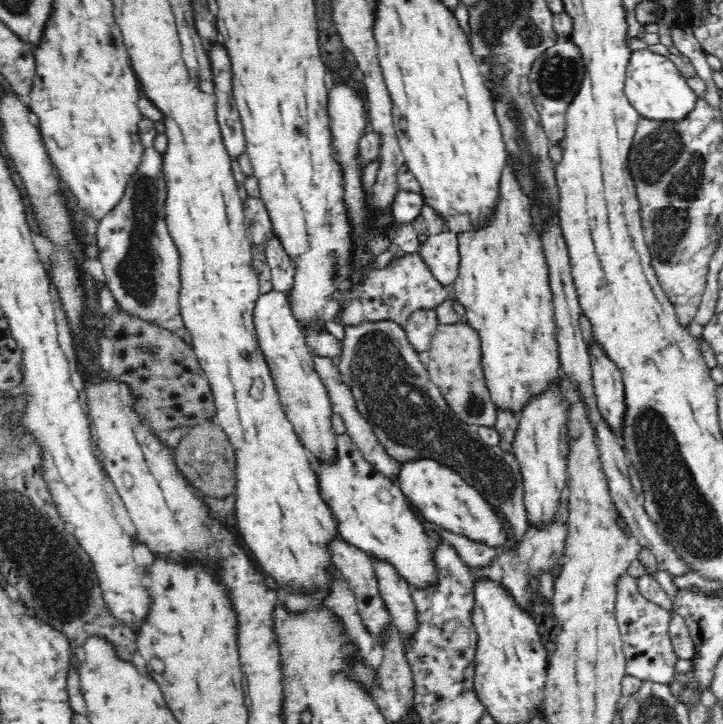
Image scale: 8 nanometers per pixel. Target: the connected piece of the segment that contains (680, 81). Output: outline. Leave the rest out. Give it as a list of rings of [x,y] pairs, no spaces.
[[[648,47],[642,48],[631,52],[626,66],[625,93],[641,116],[678,119],[686,116],[699,99],[688,87],[686,79],[668,57],[652,52]]]

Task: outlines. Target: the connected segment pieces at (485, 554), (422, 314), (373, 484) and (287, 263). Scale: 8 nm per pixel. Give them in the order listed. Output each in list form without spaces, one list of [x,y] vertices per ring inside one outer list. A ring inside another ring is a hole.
[[[445,528],[438,530],[440,538],[450,545],[461,561],[467,566],[484,566],[490,562],[490,558],[494,558],[496,551],[483,544],[476,543],[469,538],[456,535]]]
[[[416,311],[410,320],[402,326],[408,342],[424,359],[431,347],[432,335],[438,326],[434,311]]]
[[[347,434],[340,435],[338,440],[337,463],[331,467],[319,466],[321,475],[322,497],[339,522],[340,538],[351,547],[362,551],[372,560],[380,563],[390,564],[398,575],[410,585],[412,591],[429,591],[440,584],[440,571],[437,565],[437,542],[426,534],[426,528],[418,521],[414,510],[406,503],[403,490],[391,480],[380,474],[365,458],[364,455],[353,444]]]
[[[275,230],[272,231],[272,236],[262,244],[261,248],[264,250],[269,267],[272,269],[273,290],[284,295],[291,304],[297,268],[292,257],[288,254],[285,244],[280,240],[279,234]]]

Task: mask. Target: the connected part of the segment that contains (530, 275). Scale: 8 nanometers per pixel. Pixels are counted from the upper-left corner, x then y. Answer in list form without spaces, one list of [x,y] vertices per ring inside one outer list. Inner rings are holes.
[[[508,166],[502,175],[501,202],[493,221],[484,230],[458,235],[461,256],[459,277],[451,287],[455,292],[454,300],[464,306],[461,321],[478,333],[483,379],[497,414],[512,413],[519,420],[526,406],[530,406],[540,396],[546,396],[546,392],[554,388],[562,364],[557,341],[553,288],[543,241],[536,235],[534,227],[530,227],[530,211],[527,210],[530,201],[526,195],[522,195],[510,168]]]

